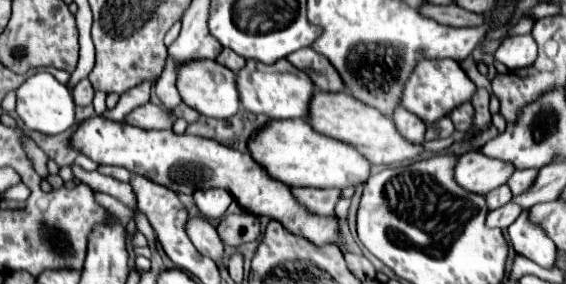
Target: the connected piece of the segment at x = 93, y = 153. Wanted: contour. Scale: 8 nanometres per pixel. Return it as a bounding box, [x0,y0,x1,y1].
[74,117,344,247]

